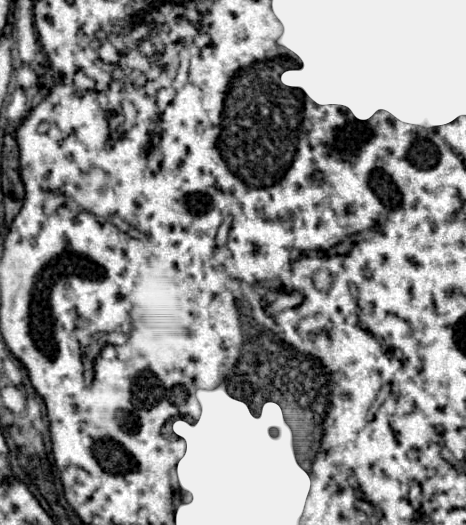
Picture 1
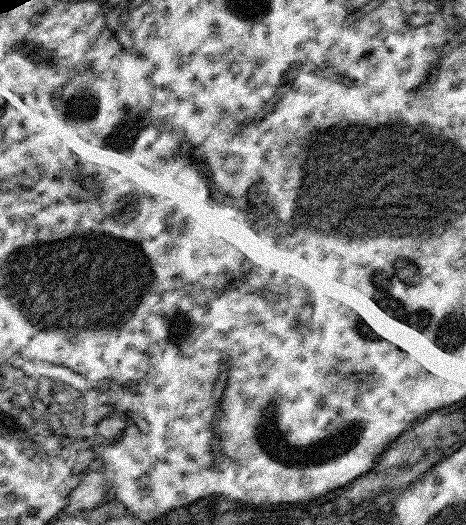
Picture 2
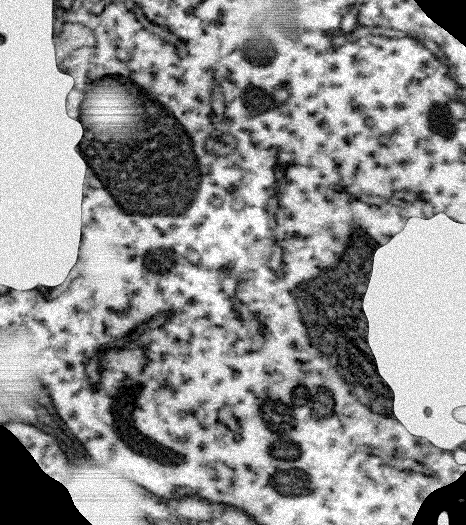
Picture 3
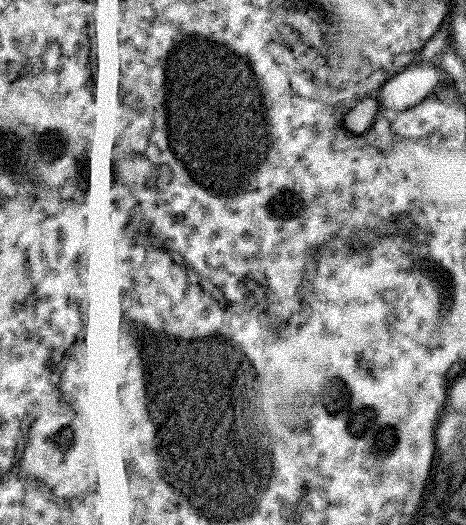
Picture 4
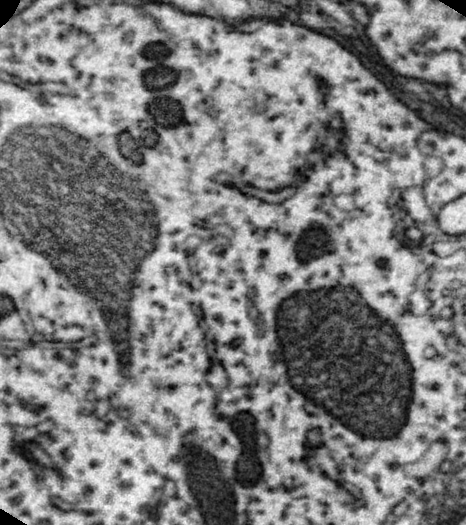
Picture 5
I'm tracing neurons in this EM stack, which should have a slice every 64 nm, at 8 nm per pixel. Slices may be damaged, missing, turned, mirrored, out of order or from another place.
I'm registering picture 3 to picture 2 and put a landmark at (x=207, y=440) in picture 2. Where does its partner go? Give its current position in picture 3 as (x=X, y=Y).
(x=88, y=347)

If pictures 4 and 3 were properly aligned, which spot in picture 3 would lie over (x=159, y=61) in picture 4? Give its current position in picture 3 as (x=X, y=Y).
(x=130, y=71)

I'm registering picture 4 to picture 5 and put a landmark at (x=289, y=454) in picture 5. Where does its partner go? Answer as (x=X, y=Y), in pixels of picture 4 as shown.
(x=91, y=115)

